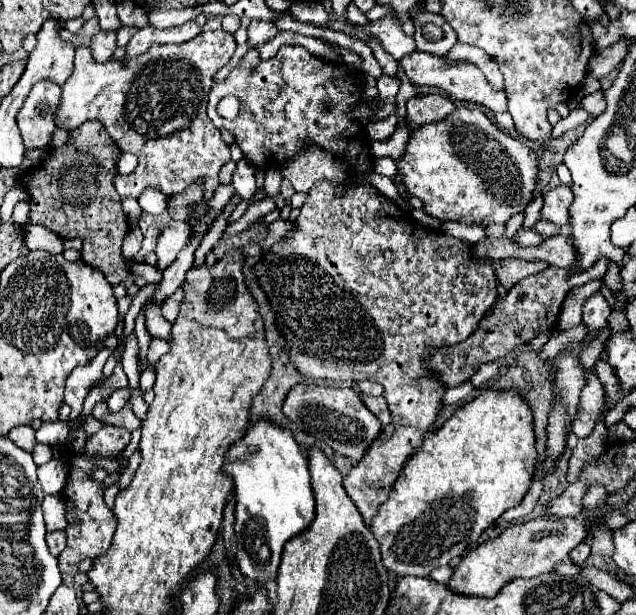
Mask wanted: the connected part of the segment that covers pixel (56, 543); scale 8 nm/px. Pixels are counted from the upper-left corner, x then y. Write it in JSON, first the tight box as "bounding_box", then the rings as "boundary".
{"bounding_box":[46,532,66,556],"boundary":[[[48,532],[46,534],[46,542],[48,542],[48,548],[54,556],[58,556],[64,548],[66,548],[66,534],[64,532]]]}

